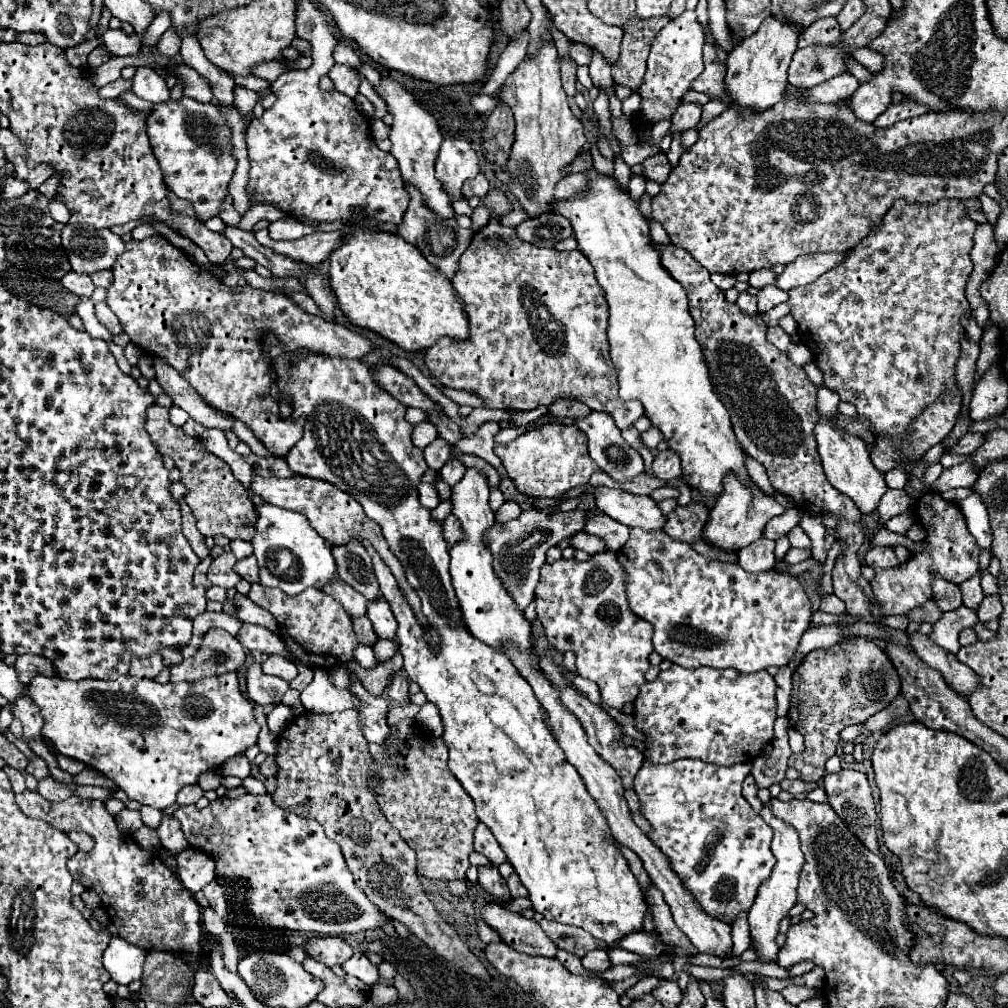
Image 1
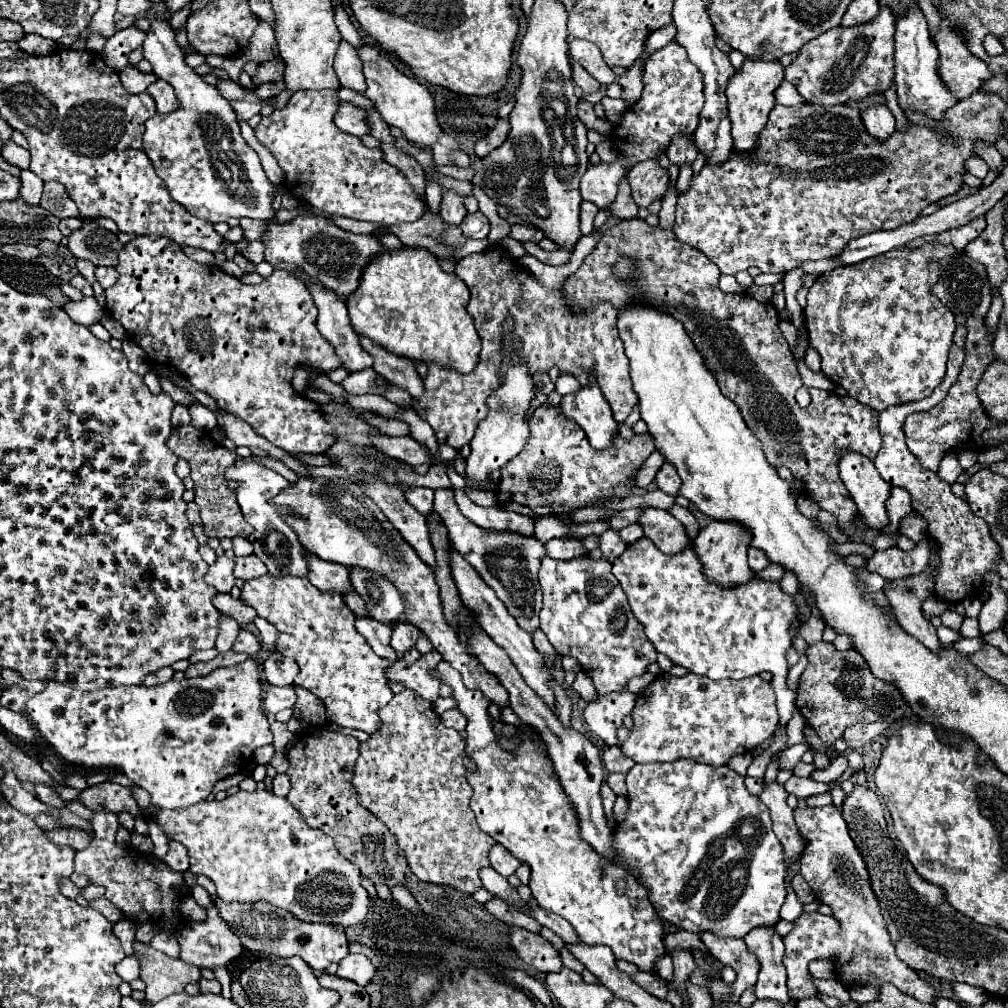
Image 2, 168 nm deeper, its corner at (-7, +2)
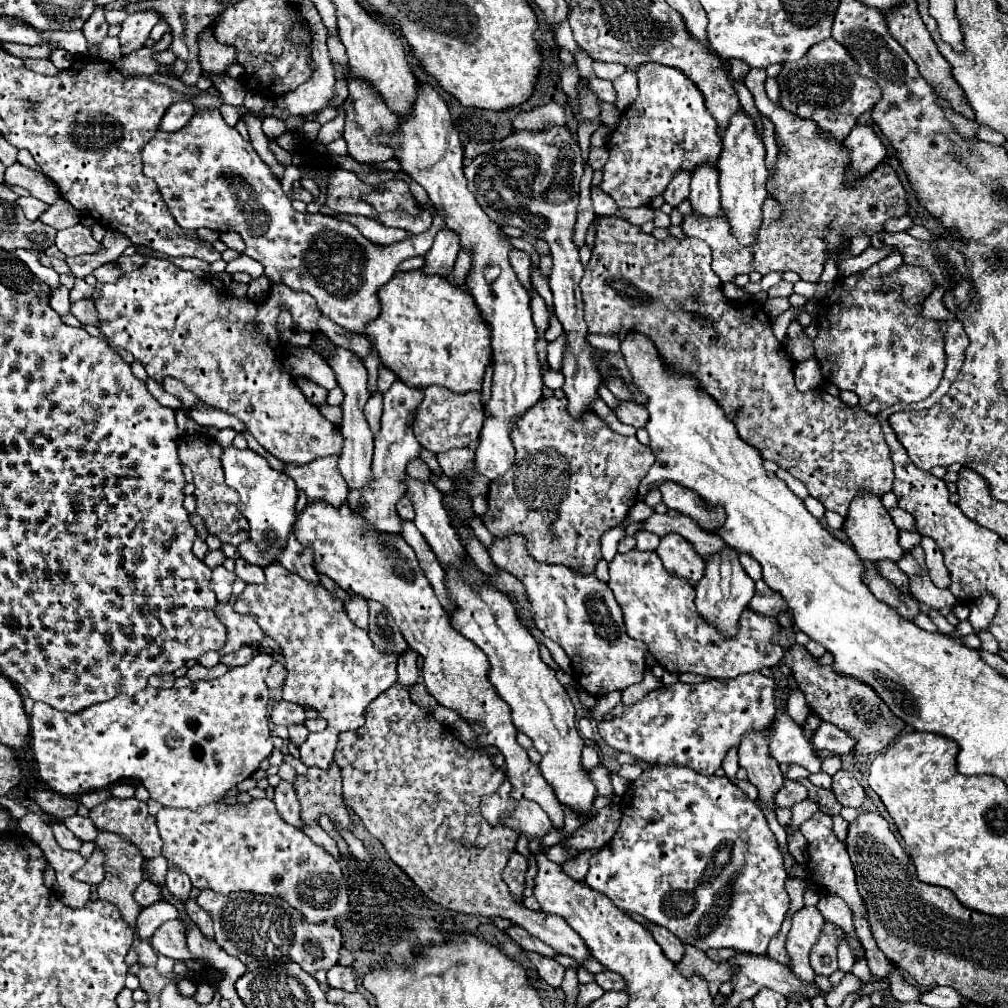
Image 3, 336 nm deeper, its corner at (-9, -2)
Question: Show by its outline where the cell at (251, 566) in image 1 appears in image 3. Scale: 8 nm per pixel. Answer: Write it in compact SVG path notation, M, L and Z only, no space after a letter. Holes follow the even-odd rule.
M241 558L235 560L235 574L237 574L241 580L245 580L247 584L263 584L263 580L265 580L263 568L253 566L253 564L249 564L249 562L241 560Z

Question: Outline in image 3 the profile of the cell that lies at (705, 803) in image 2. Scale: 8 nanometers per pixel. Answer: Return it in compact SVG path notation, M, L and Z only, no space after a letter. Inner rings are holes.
M653 766L653 768L645 770L635 782L629 784L629 790L621 798L619 808L621 808L623 818L621 818L621 826L619 826L617 834L611 838L609 844L605 844L603 850L599 850L589 860L589 872L587 872L585 882L593 890L605 894L617 908L623 908L627 912L637 912L643 918L647 918L649 922L665 926L683 944L691 944L703 952L707 952L709 948L733 948L733 950L751 952L751 954L765 954L767 952L769 940L781 930L785 912L789 908L789 896L787 896L785 886L783 886L787 880L787 874L783 870L783 860L781 860L777 840L775 840L773 832L769 830L767 820L765 820L757 802L751 802L725 776L701 776L701 774L691 772L689 768L683 768L683 766Z

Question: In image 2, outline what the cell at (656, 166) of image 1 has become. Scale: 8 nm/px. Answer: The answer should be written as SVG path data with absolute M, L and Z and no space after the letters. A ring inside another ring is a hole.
M645 160L631 168L627 174L633 200L639 206L649 206L653 200L661 200L667 184L669 184L669 170L665 170L659 160Z

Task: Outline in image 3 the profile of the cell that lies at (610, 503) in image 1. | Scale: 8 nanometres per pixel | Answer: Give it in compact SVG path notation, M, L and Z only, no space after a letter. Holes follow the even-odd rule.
M679 534L663 536L657 554L667 572L671 572L673 576L681 576L691 586L695 586L703 578L705 560Z

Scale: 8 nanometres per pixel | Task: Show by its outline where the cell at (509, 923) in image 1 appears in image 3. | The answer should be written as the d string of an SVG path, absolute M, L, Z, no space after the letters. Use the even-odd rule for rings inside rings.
M529 952L527 954L531 964L537 968L537 974L553 988L559 988L561 982L563 982L563 976L565 976L565 968L561 964L557 964L555 960L551 958L545 958L545 956L539 956L535 952Z

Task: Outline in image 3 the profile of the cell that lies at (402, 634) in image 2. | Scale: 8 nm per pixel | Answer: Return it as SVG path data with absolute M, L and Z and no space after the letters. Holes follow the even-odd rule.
M413 650L405 652L403 656L399 656L399 664L397 664L397 684L401 686L413 686L419 682L419 668L415 664L417 654Z

